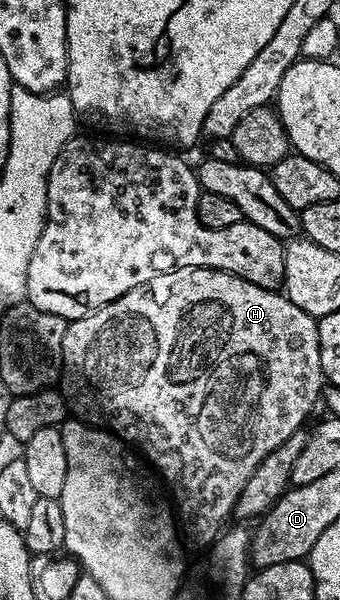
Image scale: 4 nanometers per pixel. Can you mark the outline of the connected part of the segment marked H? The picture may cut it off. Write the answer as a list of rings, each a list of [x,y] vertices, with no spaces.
[[[177,268],[174,272],[165,272],[145,280],[140,286],[128,290],[120,298],[108,302],[102,308],[89,312],[84,318],[69,321],[64,334],[62,347],[62,372],[64,380],[70,383],[68,400],[78,407],[77,415],[95,426],[109,430],[123,441],[135,444],[152,463],[158,467],[160,475],[170,487],[173,507],[180,521],[181,531],[194,544],[213,545],[227,527],[226,519],[234,516],[240,494],[248,486],[248,478],[288,438],[297,428],[303,427],[324,392],[324,377],[320,366],[320,334],[318,320],[310,316],[300,306],[296,306],[281,291],[261,288],[231,272],[221,272],[215,268]]]

